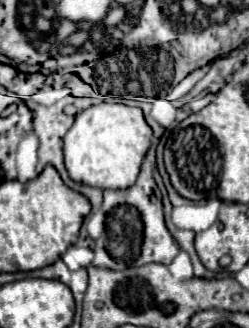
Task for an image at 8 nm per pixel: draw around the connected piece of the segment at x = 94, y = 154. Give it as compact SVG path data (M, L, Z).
M100 103L84 109L64 141L64 163L72 181L98 189L128 189L136 183L142 159L152 143L152 129L146 125L142 109Z

